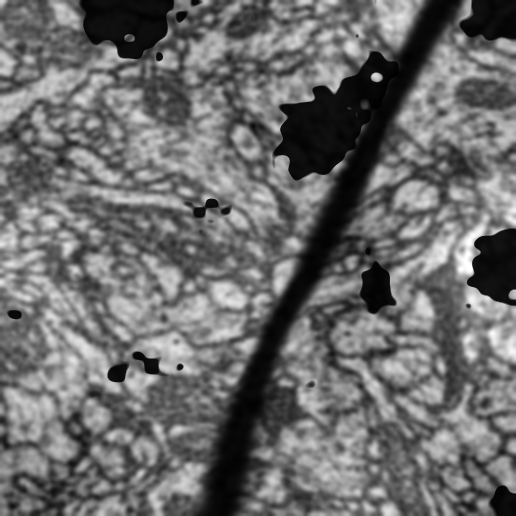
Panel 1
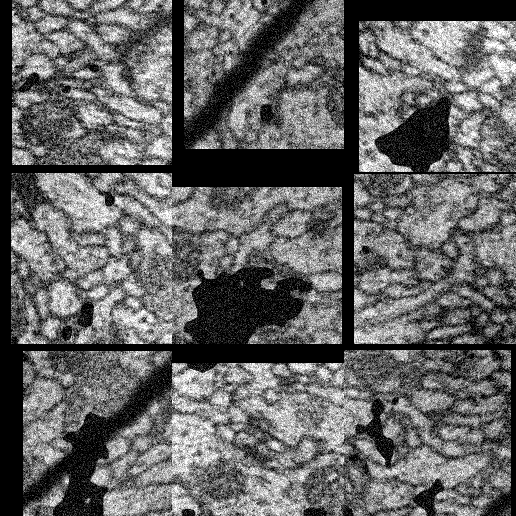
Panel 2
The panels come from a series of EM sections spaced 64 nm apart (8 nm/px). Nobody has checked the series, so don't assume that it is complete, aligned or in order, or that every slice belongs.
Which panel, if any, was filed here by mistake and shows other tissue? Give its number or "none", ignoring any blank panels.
none

